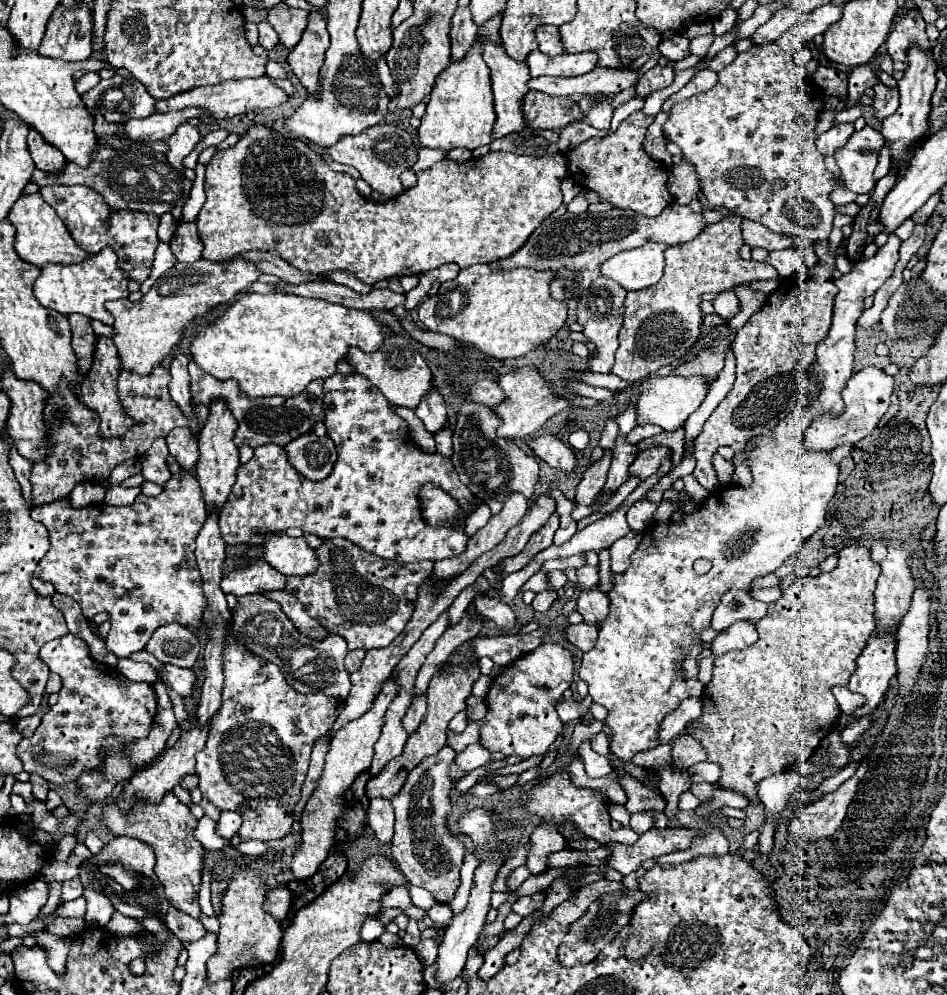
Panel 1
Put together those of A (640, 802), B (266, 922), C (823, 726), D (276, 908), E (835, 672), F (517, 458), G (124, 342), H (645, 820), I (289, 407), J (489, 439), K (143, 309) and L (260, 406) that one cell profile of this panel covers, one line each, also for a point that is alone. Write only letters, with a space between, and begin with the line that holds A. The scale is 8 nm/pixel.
A
B
C E
D
F J
G K
H
I L

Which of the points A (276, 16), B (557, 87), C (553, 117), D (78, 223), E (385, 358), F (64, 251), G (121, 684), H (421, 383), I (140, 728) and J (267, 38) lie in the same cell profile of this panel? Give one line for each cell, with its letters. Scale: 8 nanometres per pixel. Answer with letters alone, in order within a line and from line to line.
A
B
C
D
E H
F
G I
J

